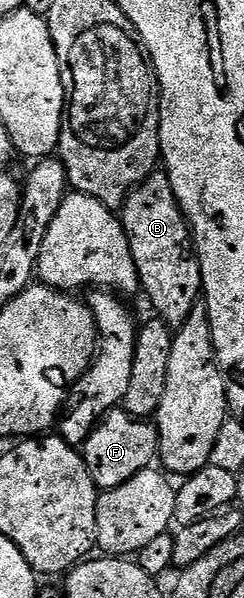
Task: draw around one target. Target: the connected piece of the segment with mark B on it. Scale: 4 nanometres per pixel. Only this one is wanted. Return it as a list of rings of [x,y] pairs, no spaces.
[[[157,171],[133,190],[124,201],[122,220],[130,239],[130,251],[133,252],[134,263],[137,265],[143,295],[148,296],[149,303],[160,312],[157,313],[159,320],[166,322],[169,327],[185,325],[193,311],[201,304],[204,280],[194,234],[187,217],[180,209],[178,199],[172,190],[172,183],[167,175]]]

